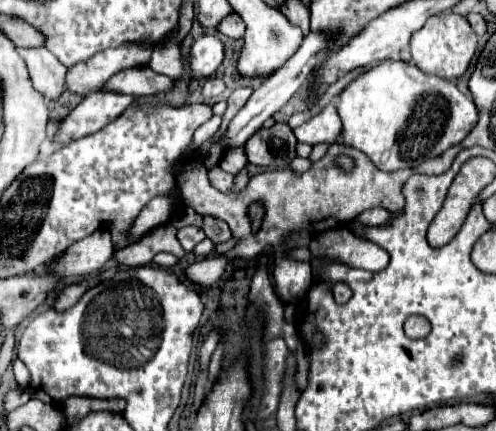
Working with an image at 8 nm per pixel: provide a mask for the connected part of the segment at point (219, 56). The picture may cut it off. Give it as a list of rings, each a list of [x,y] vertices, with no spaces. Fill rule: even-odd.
[[[202,35],[190,49],[190,71],[194,79],[202,79],[212,75],[224,59],[224,43],[214,35]]]

